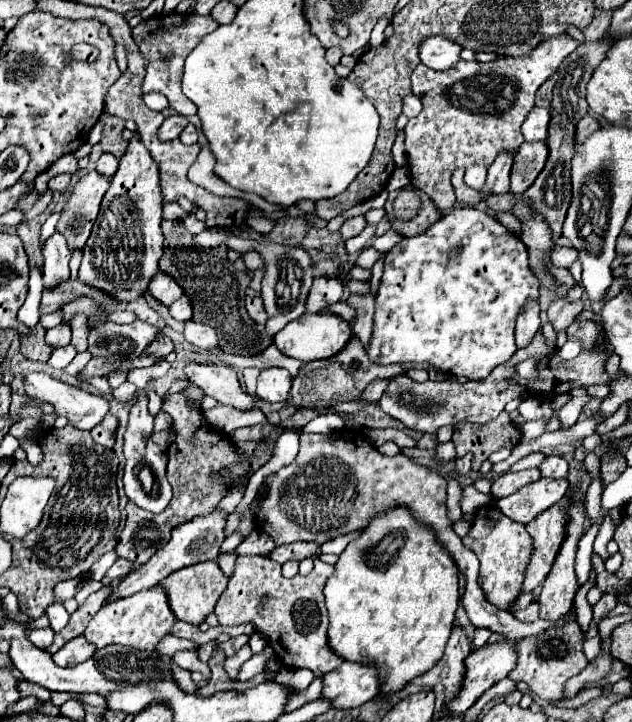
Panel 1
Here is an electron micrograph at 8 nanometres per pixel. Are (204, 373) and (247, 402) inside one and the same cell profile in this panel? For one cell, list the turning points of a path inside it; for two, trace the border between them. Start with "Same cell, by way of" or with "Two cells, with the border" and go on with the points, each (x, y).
Same cell, by way of (226, 386)

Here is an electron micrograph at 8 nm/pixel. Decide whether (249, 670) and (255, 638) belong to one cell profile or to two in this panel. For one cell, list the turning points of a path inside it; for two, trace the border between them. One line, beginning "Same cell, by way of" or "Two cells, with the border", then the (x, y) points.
Two cells, with the border (253, 656), (254, 654), (260, 654), (260, 652), (262, 652), (262, 650), (264, 650), (264, 648), (266, 648), (266, 646), (269, 645)

